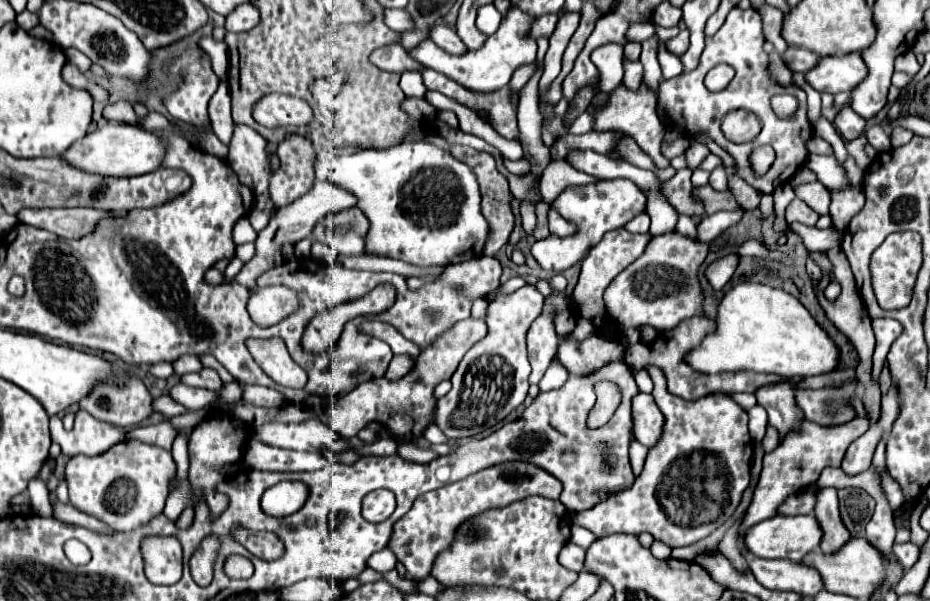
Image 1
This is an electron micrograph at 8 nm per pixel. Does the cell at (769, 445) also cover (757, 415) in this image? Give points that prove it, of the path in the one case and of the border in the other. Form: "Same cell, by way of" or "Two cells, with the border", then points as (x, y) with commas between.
Two cells, with the border (761, 442), (764, 439), (764, 434), (766, 434), (766, 428), (768, 428), (769, 425)

